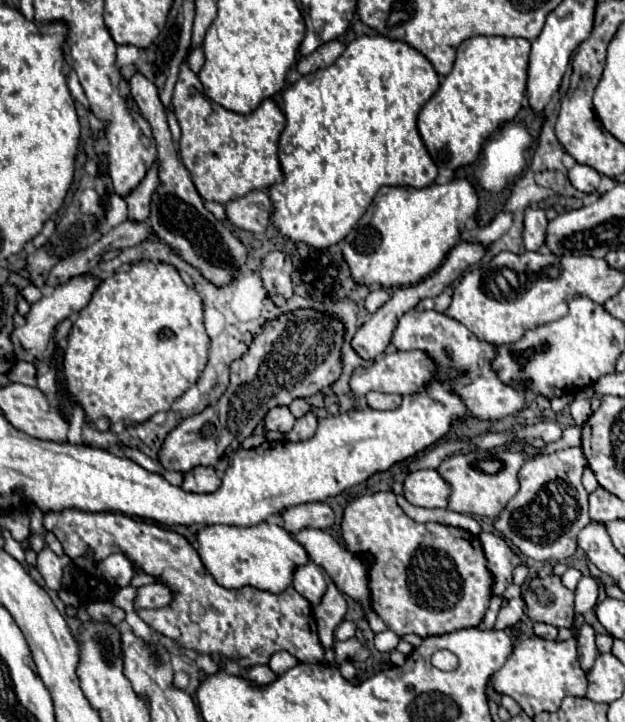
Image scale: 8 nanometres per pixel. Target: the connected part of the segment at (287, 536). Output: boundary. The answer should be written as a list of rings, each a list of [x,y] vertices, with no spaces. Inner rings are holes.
[[[262,522],[250,528],[238,526],[208,526],[198,534],[198,554],[214,580],[228,588],[240,590],[252,586],[272,594],[284,592],[294,578],[296,568],[308,564],[306,550],[292,540],[292,534],[274,522]]]

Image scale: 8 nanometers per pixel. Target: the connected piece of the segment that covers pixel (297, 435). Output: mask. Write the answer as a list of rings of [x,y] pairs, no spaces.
[[[310,410],[310,412],[306,412],[302,418],[296,420],[294,428],[292,428],[288,434],[284,434],[284,438],[290,440],[290,442],[300,442],[300,440],[312,438],[314,432],[316,432],[316,416],[314,416],[312,410]]]

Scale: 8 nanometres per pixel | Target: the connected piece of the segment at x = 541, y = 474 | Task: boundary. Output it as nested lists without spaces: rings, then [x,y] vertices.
[[[566,448],[550,456],[528,460],[518,474],[520,492],[496,518],[496,530],[500,530],[528,558],[540,562],[564,562],[570,558],[578,548],[578,532],[590,524],[588,494],[582,486],[584,464],[586,458],[582,448]]]

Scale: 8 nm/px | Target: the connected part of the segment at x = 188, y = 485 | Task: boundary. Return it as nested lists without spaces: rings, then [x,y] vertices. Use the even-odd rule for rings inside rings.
[[[196,466],[188,474],[184,474],[182,488],[186,492],[196,492],[196,494],[212,494],[220,488],[220,478],[216,476],[214,468],[210,466]]]

